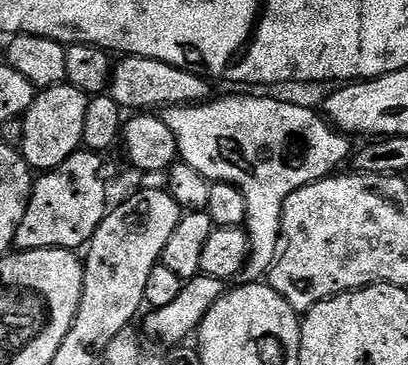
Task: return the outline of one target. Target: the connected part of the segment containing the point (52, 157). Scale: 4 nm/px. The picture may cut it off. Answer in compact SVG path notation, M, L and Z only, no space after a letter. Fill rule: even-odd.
M66 81L58 87L44 87L36 94L33 105L22 118L25 141L21 154L28 167L39 173L53 171L57 165L61 165L61 161L65 161L65 157L80 150L88 98L84 91Z

